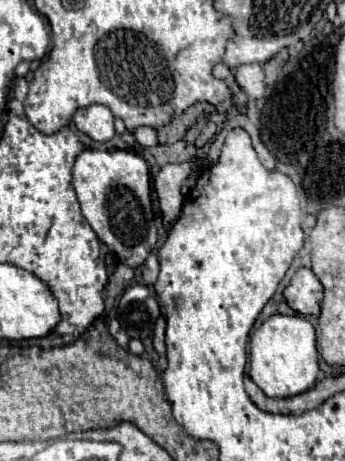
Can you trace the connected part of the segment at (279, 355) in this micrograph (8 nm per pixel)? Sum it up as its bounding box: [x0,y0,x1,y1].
[250,316,318,398]

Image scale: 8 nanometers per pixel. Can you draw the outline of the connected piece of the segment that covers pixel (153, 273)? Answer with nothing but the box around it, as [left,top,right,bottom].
[142,254,158,284]

